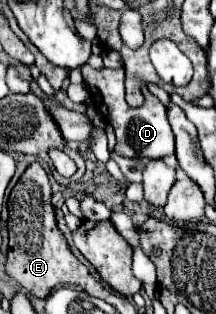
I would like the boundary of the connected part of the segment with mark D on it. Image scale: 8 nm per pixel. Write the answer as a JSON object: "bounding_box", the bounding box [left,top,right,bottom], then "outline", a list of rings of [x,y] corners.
{"bounding_box":[82,65,174,159],"outline":[[[82,65],[82,77],[84,83],[90,89],[90,97],[94,97],[98,111],[102,111],[104,119],[110,121],[110,125],[114,127],[116,133],[116,153],[124,155],[124,157],[150,157],[150,159],[162,159],[166,155],[174,155],[174,133],[172,127],[168,123],[168,113],[166,107],[152,95],[152,93],[144,93],[144,105],[134,109],[124,101],[124,71],[122,67],[118,69],[92,69],[88,65]]]}

